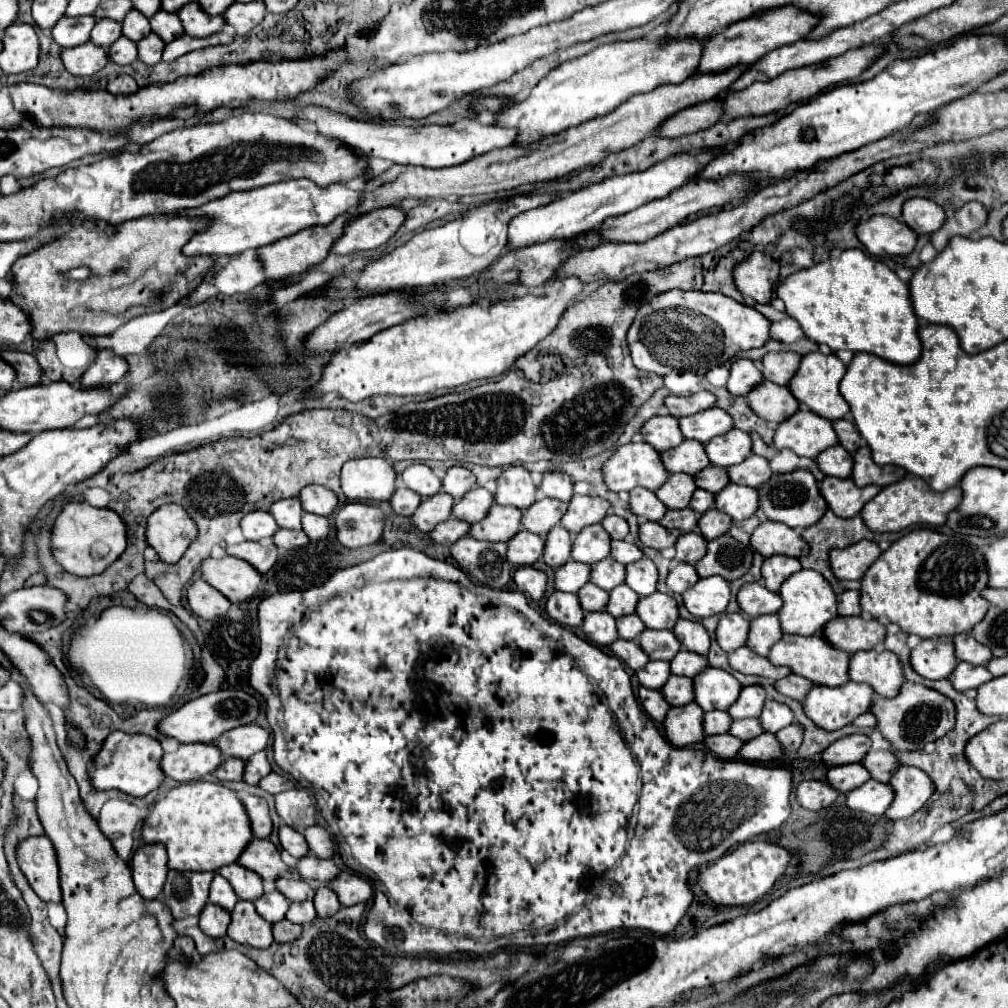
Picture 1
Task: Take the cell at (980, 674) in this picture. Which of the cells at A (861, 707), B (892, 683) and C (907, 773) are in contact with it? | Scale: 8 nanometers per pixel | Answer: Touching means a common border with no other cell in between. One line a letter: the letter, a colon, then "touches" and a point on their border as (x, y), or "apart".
A: apart
B: apart
C: apart

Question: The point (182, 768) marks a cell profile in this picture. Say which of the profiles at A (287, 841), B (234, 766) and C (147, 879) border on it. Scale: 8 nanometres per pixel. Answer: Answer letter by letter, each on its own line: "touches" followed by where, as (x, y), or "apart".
A: apart
B: touches (218, 766)
C: apart

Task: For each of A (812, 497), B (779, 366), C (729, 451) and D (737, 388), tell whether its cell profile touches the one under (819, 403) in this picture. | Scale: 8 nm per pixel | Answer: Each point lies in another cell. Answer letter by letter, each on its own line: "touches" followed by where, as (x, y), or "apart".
A: apart
B: touches (795, 371)
C: apart
D: apart

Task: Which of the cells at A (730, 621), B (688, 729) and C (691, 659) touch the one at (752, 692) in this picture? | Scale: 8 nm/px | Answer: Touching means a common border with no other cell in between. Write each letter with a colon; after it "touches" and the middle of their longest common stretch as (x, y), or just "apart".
A: apart
B: apart
C: apart

